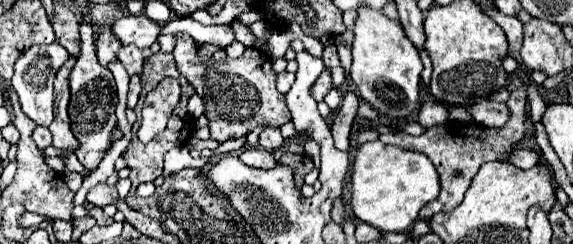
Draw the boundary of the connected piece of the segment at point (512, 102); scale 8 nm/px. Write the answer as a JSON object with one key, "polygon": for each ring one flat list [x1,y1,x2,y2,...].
{"polygon":[[524,83,522,87,518,87,516,91,510,93,510,97,506,101,506,105,510,109,510,119,506,121,504,127,484,127,484,125,478,125,478,123,456,125,456,121,448,121,446,125,436,125,436,127,426,129,418,137,406,135,406,133,384,133,384,135,380,135,382,143,424,153,434,163,434,167,438,171,440,195,436,197,436,201,430,201,428,205,424,205,424,209,420,209,420,219,422,221,428,221,434,213,456,209,462,203,462,197,464,197,466,189,470,187,470,181,478,173,482,163,486,163,486,161,508,161,510,151,522,141,522,137,526,133,526,129,524,129,526,87,528,85]]}

